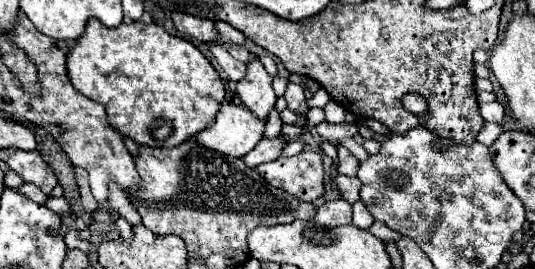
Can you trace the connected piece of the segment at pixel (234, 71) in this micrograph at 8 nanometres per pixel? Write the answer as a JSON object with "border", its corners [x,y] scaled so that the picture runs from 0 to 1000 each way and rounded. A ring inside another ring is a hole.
{"border":[[[396,156],[396,164],[389,164],[389,186],[400,201],[404,230],[415,245],[415,260],[422,268],[422,283],[426,283],[430,297],[445,305],[445,297],[452,297],[452,290],[456,290],[460,245],[456,245],[452,230],[445,230],[441,216],[434,216],[434,208],[426,201],[426,186],[422,186],[415,164]]]}

